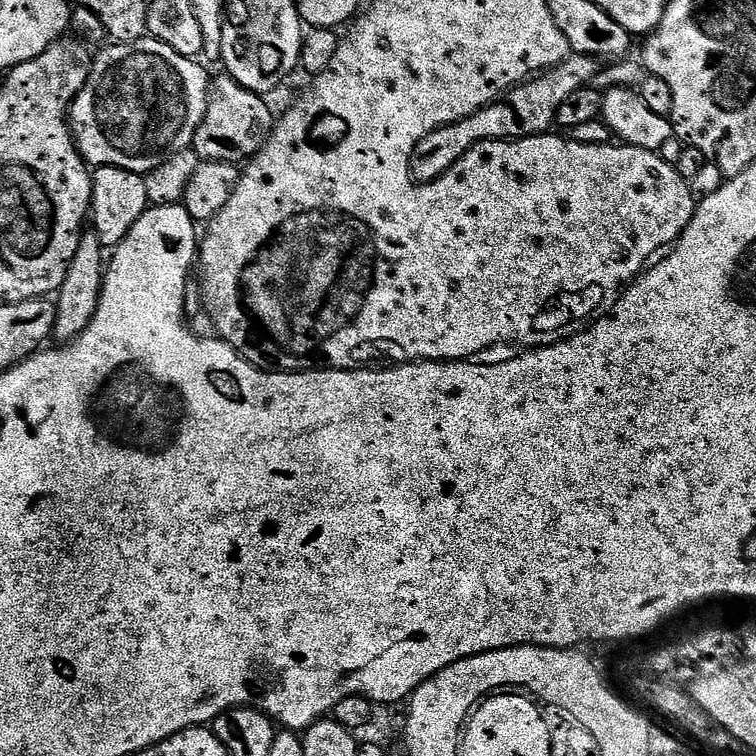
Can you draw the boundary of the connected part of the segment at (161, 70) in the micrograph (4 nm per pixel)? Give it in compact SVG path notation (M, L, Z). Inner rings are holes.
M151 38L116 42L111 46L113 48L101 47L95 53L90 78L71 106L72 138L89 165L143 174L154 170L154 166L162 166L166 158L182 149L193 147L195 131L206 114L210 76L204 73L203 63L191 56L178 54L170 50L170 46Z

